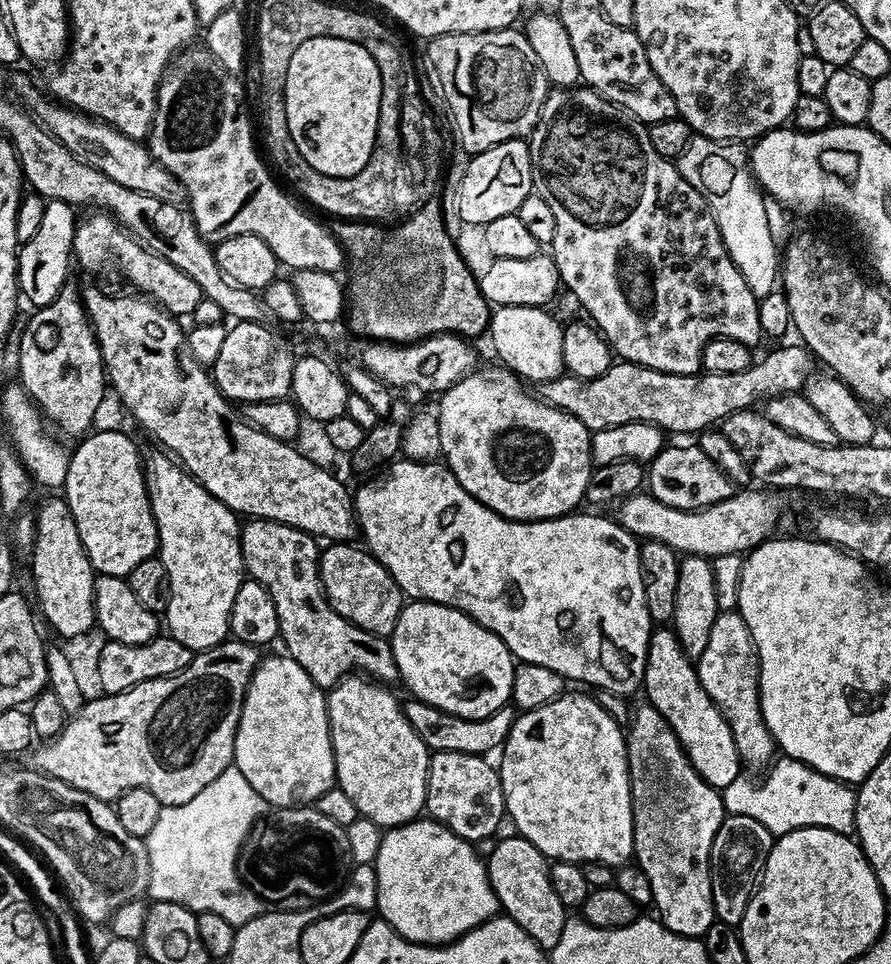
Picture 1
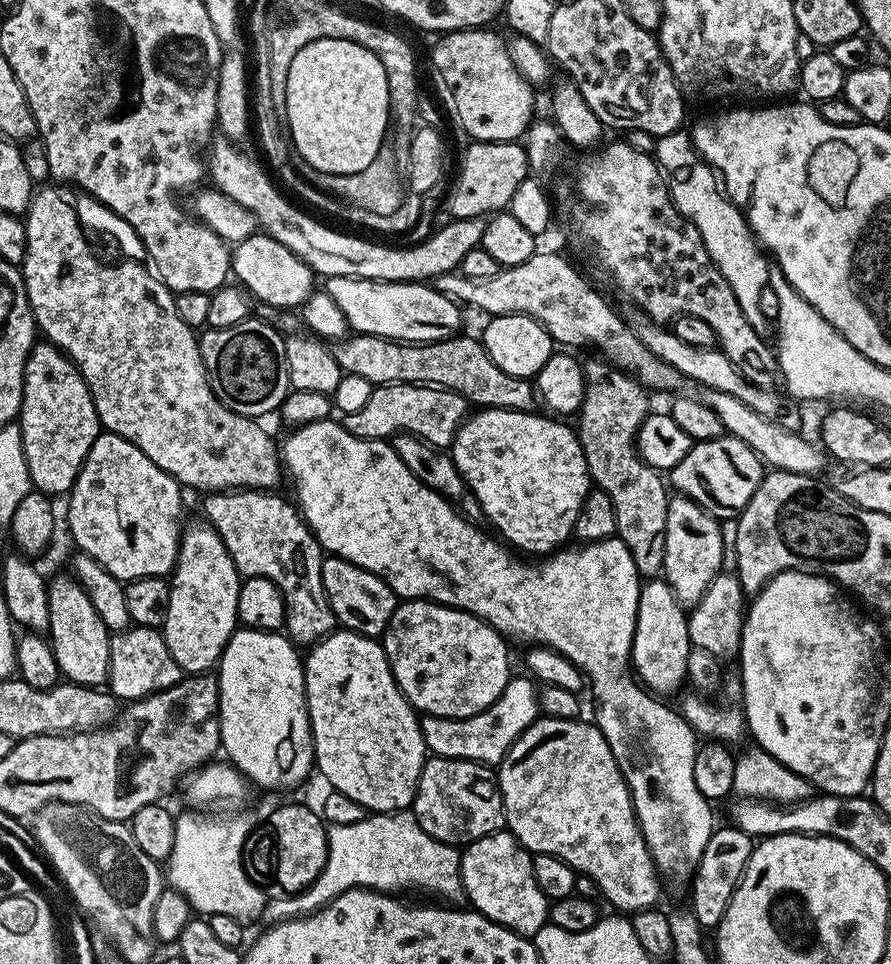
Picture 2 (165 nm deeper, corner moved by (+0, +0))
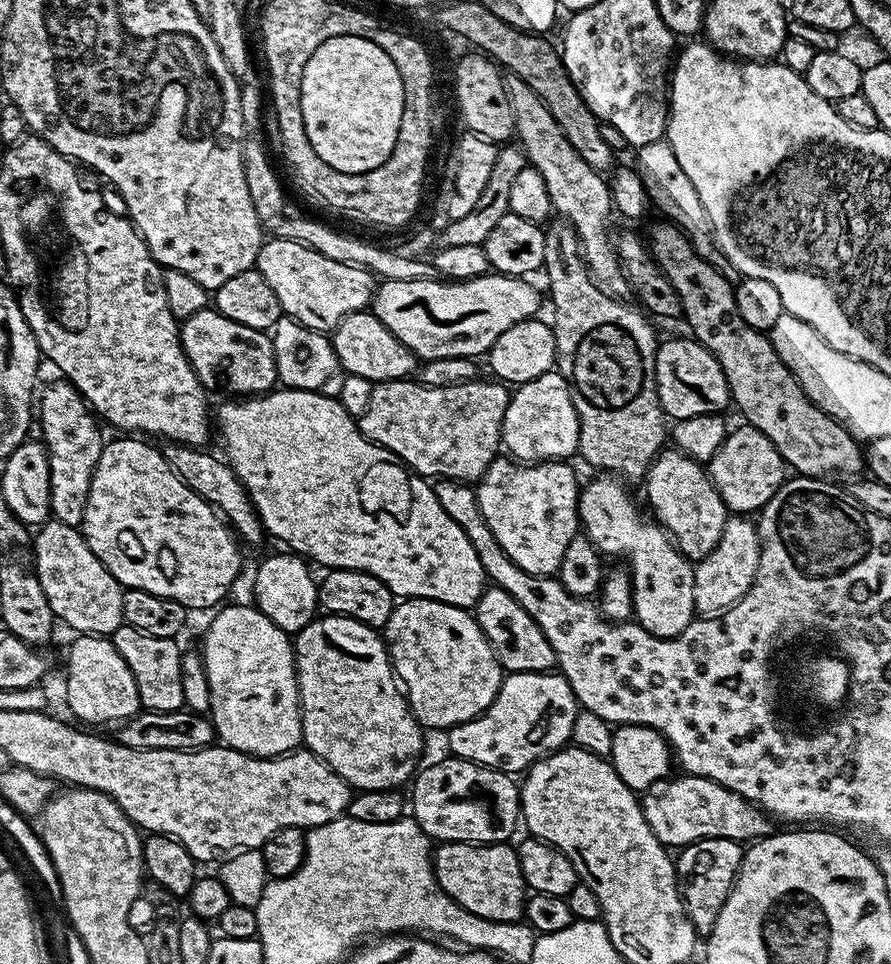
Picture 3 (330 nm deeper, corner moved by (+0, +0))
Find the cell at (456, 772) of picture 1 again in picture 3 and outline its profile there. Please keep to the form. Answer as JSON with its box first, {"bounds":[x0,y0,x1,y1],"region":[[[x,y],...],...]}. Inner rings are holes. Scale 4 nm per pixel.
{"bounds":[410,759,522,844],"region":[[[447,759],[440,760],[429,768],[421,767],[410,784],[410,812],[424,833],[433,841],[454,844],[503,844],[511,841],[511,836],[516,832],[516,824],[518,828],[522,820],[517,781],[512,781],[515,779],[499,768],[484,768],[469,760]]]}

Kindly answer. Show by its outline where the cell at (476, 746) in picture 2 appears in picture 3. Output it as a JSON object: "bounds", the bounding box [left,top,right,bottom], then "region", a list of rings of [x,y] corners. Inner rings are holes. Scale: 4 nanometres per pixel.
{"bounds":[447,671,577,774],"region":[[[555,671],[509,672],[500,681],[500,693],[481,716],[447,729],[448,748],[452,751],[449,753],[457,760],[469,760],[484,768],[499,768],[501,772],[520,774],[534,761],[549,756],[571,741],[577,711],[576,695],[570,690],[564,676]]]}

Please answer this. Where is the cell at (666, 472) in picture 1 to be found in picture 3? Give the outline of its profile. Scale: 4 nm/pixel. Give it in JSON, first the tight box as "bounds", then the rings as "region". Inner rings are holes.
{"bounds":[706,422,786,514],"region":[[[747,422],[741,425],[741,428],[733,427],[724,437],[714,458],[707,461],[706,471],[729,513],[756,514],[766,506],[766,502],[770,502],[770,498],[774,498],[774,494],[784,483],[786,465],[774,442],[770,442],[766,434]]]}

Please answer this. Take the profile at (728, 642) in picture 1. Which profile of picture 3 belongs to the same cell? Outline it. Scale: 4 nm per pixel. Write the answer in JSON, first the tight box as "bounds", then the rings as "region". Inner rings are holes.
{"bounds":[694,514,760,618],"region":[[[744,514],[729,515],[722,538],[718,538],[718,546],[714,546],[714,550],[710,550],[710,554],[695,565],[694,606],[697,617],[718,618],[727,608],[733,608],[744,597],[746,590],[750,590],[754,574],[758,574],[760,539],[756,524],[748,520],[751,519]]]}

